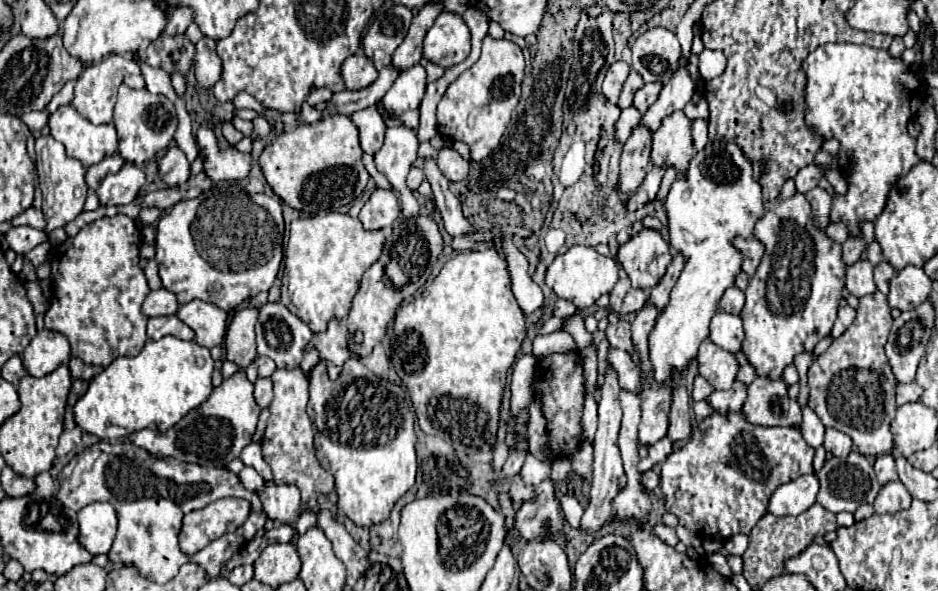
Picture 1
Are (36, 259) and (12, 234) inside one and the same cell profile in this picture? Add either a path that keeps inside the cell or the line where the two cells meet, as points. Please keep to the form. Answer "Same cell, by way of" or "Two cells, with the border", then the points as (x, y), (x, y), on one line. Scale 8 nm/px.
Two cells, with the border (26, 256), (26, 254), (29, 253), (31, 249), (37, 248), (37, 245), (40, 245), (41, 243), (44, 243), (46, 240), (48, 240)

